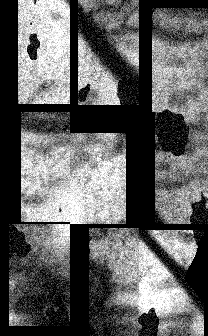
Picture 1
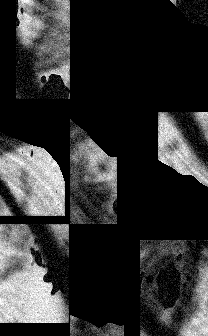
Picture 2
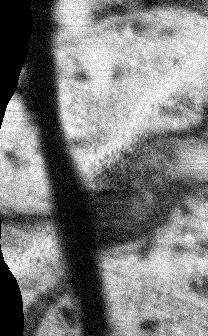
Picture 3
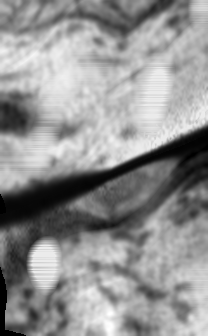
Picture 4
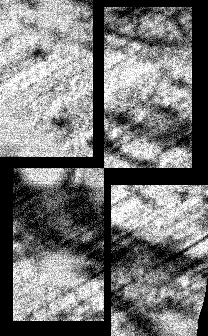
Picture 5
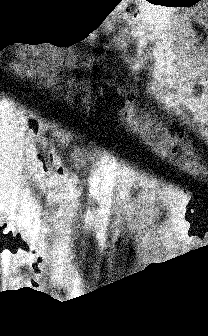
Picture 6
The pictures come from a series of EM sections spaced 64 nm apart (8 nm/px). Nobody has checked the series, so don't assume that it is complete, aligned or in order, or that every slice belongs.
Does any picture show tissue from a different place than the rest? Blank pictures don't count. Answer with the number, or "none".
none

